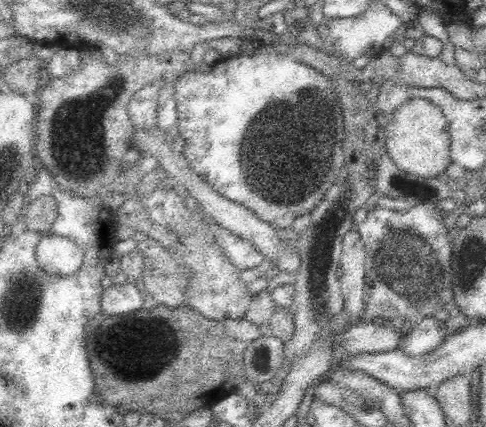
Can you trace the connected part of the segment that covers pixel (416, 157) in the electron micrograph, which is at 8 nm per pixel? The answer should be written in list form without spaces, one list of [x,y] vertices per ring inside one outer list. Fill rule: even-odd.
[[[411,100],[393,112],[385,126],[386,154],[407,175],[423,179],[442,176],[452,164],[448,130],[447,119],[439,107],[427,100]]]

